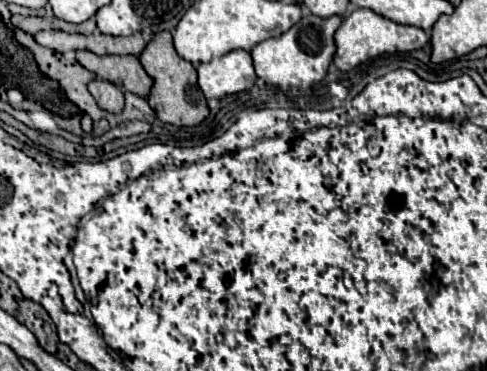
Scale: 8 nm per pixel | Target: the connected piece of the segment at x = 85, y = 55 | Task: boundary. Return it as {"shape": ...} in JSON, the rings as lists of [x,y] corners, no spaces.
{"shape":[[[80,50],[76,60],[94,72],[98,78],[124,86],[128,92],[134,92],[142,98],[150,94],[152,78],[142,68],[138,56],[98,56],[88,50]]]}

